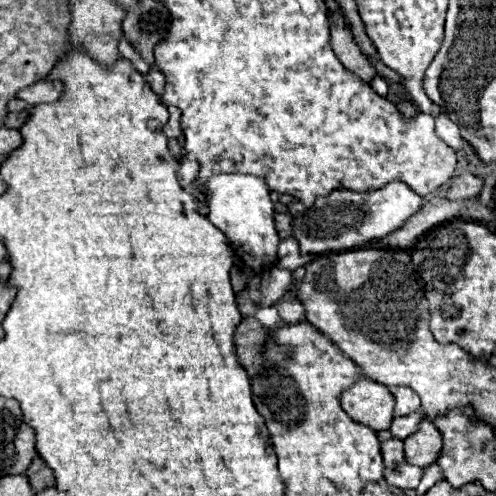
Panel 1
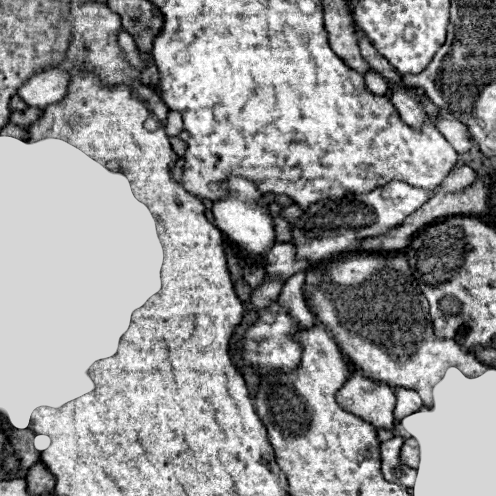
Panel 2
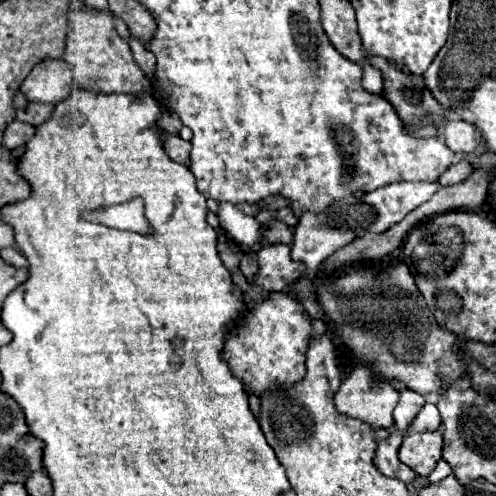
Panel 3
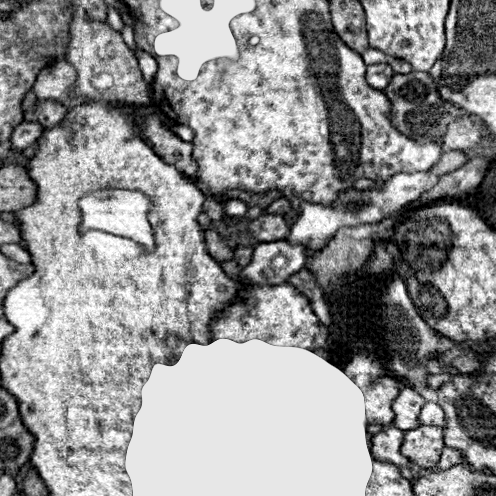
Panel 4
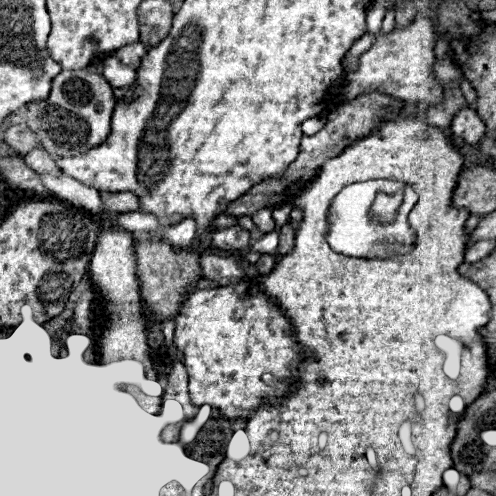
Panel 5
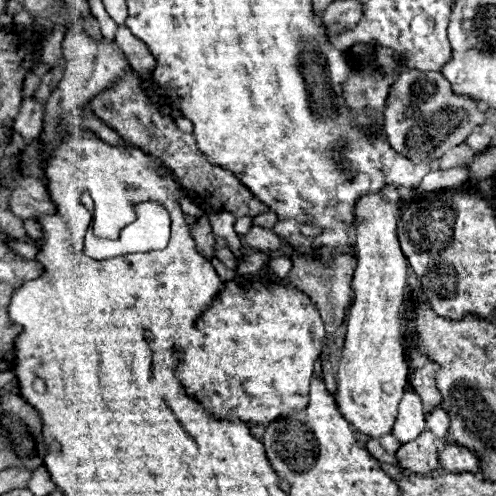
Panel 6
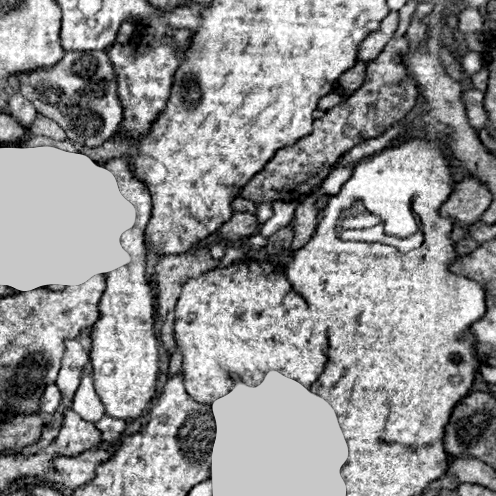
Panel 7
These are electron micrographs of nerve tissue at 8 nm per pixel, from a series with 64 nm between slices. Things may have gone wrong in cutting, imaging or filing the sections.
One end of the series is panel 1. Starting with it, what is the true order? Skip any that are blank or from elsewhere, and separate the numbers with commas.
1, 2, 3, 4, 5, 6, 7

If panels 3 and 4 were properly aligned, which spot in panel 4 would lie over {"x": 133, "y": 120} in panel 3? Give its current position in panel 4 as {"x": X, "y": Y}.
{"x": 134, "y": 126}

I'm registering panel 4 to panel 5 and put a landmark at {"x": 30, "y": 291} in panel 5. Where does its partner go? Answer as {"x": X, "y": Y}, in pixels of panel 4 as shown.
{"x": 452, "y": 300}

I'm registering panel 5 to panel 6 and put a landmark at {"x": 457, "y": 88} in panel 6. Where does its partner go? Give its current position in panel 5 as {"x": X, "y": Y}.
{"x": 38, "y": 88}

